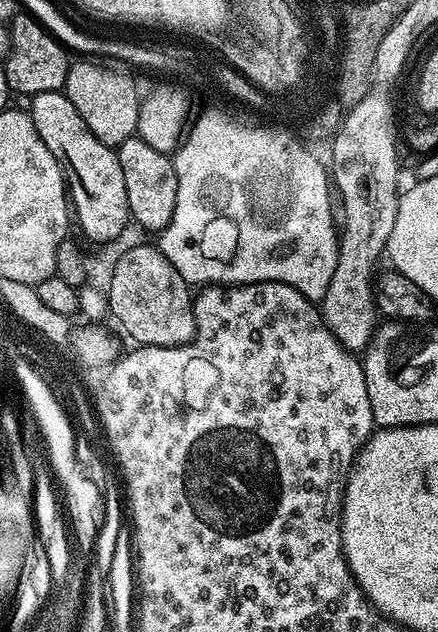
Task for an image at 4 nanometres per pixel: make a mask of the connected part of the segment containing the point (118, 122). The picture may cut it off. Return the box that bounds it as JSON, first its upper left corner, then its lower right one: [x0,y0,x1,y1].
[63,58,142,146]

